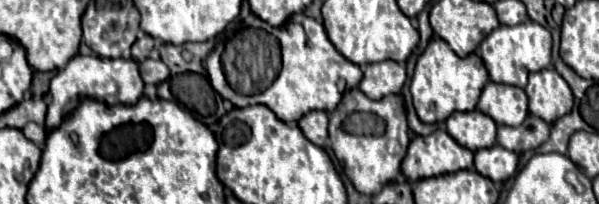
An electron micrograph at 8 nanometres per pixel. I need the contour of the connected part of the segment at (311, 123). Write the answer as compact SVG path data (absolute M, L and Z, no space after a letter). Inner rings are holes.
M320 110L308 112L306 116L300 118L298 126L312 144L316 144L316 146L326 144L326 140L328 140L328 114L326 112L320 112Z

